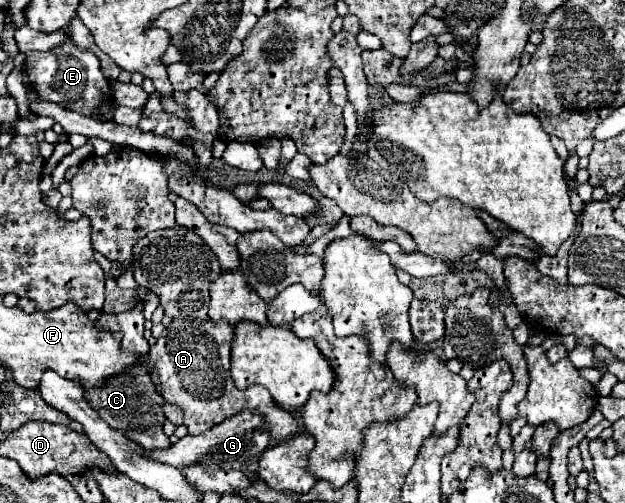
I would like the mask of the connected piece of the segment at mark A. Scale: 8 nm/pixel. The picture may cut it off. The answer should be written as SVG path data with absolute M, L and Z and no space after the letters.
M174 320L150 348L150 362L158 372L160 394L170 404L176 404L184 412L184 426L188 434L206 432L222 420L242 412L256 410L270 428L272 440L286 440L300 430L294 414L276 408L270 392L260 386L252 386L240 392L230 376L230 350L232 350L234 326L212 324L212 320L198 320L190 326Z

